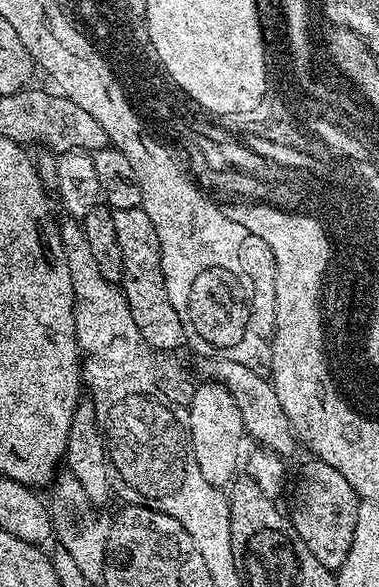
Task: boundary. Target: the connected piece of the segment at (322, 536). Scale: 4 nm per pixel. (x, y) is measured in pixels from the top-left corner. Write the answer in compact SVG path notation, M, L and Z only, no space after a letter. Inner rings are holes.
M317 458L307 459L307 464L298 472L298 481L294 484L294 493L290 496L288 515L290 525L300 534L300 542L312 550L312 558L320 562L320 566L337 570L348 556L356 530L358 505L360 498L352 486L348 486L348 478L328 466L328 462Z

